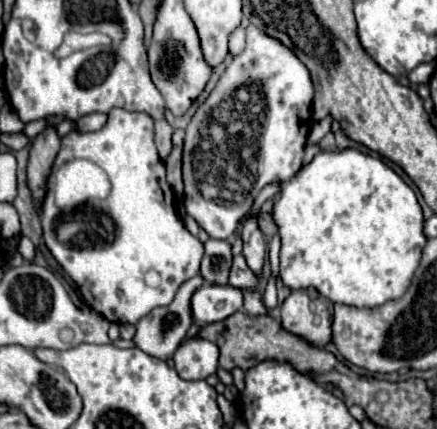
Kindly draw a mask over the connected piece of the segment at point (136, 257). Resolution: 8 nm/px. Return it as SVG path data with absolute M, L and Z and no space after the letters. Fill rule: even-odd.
M112 109L108 113L108 123L100 131L70 131L62 139L56 167L74 157L84 157L104 167L112 181L112 193L104 203L62 211L52 203L54 195L50 191L48 197L44 197L40 209L44 243L54 259L60 263L60 267L80 287L80 293L88 307L92 307L112 323L138 323L154 307L168 305L174 299L178 287L200 271L204 247L194 235L190 235L178 214L174 192L166 183L164 163L160 161L154 145L154 119L148 113Z

